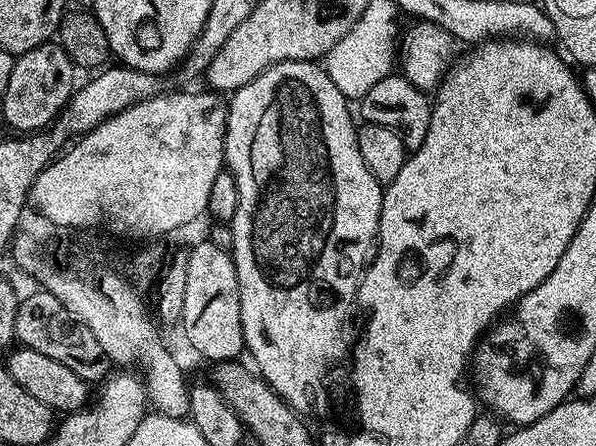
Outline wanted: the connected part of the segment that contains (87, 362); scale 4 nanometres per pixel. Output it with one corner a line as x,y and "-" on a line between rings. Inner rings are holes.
44,290
25,297
18,303
16,312
16,339
35,352
66,365
75,372
82,381
97,384
104,381
111,372
111,363
99,340
92,335
88,327
75,312
70,312
67,306
55,296

